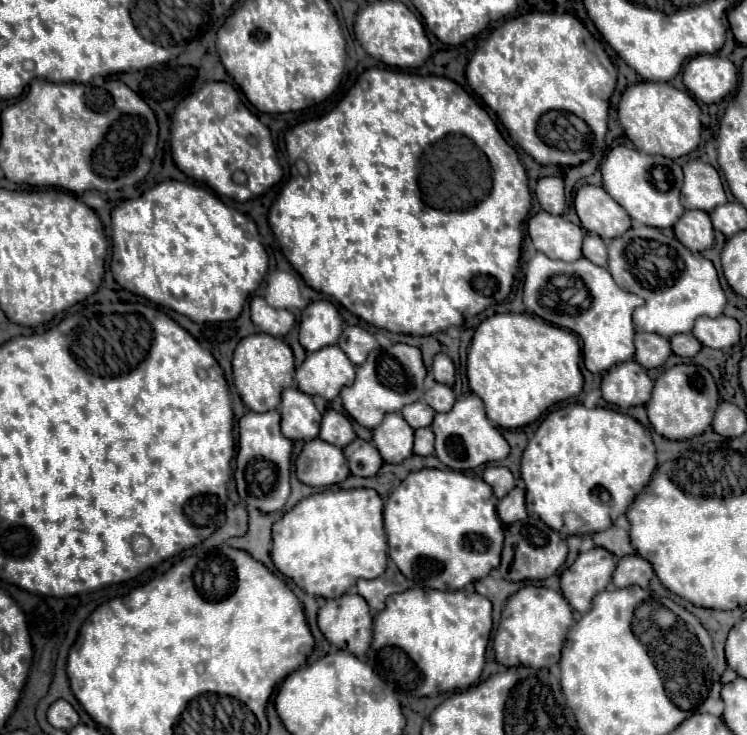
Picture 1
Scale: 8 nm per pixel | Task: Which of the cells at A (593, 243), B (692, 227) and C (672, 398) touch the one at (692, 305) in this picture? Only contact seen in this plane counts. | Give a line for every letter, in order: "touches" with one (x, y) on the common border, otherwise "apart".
A: touches (607, 254)
B: touches (685, 245)
C: apart

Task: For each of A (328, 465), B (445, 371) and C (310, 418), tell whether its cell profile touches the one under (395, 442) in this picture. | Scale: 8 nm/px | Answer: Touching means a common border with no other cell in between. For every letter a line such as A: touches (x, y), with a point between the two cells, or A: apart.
A: apart
B: apart
C: apart

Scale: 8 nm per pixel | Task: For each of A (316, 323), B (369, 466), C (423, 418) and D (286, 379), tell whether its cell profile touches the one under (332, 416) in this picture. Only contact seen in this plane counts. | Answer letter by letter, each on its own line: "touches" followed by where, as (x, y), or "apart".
A: apart
B: touches (350, 442)
C: apart
D: apart

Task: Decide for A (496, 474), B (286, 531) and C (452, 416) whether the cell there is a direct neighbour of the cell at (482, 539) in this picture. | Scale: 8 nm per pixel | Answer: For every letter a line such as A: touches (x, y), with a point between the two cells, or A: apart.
A: touches (489, 486)
B: touches (384, 531)
C: touches (457, 470)

